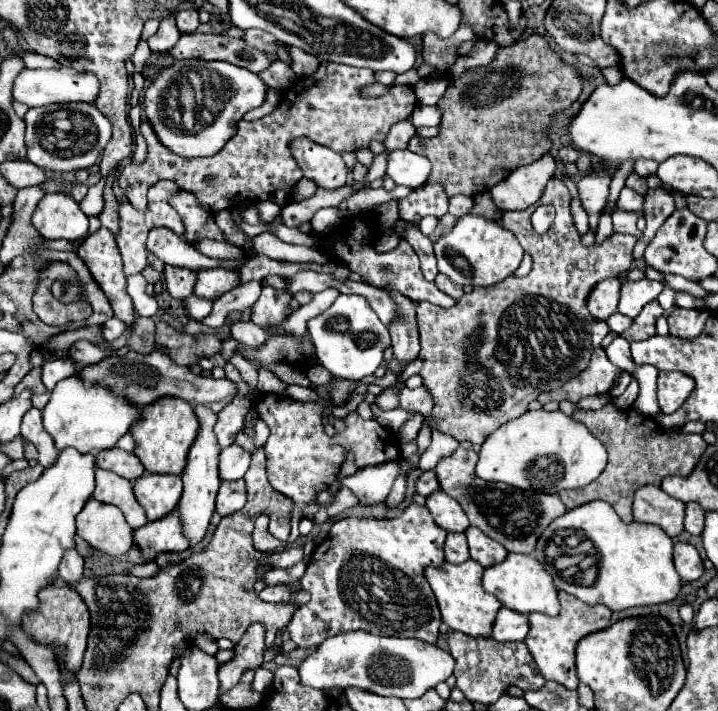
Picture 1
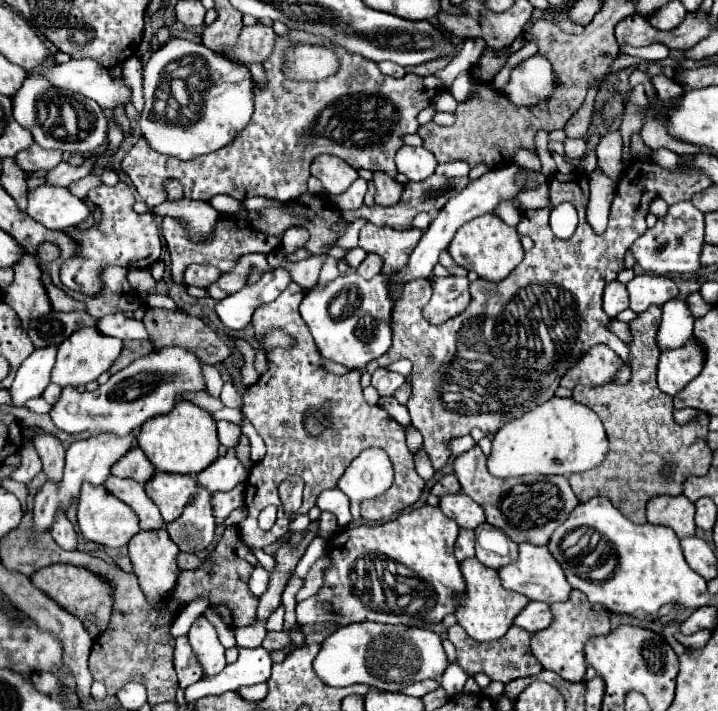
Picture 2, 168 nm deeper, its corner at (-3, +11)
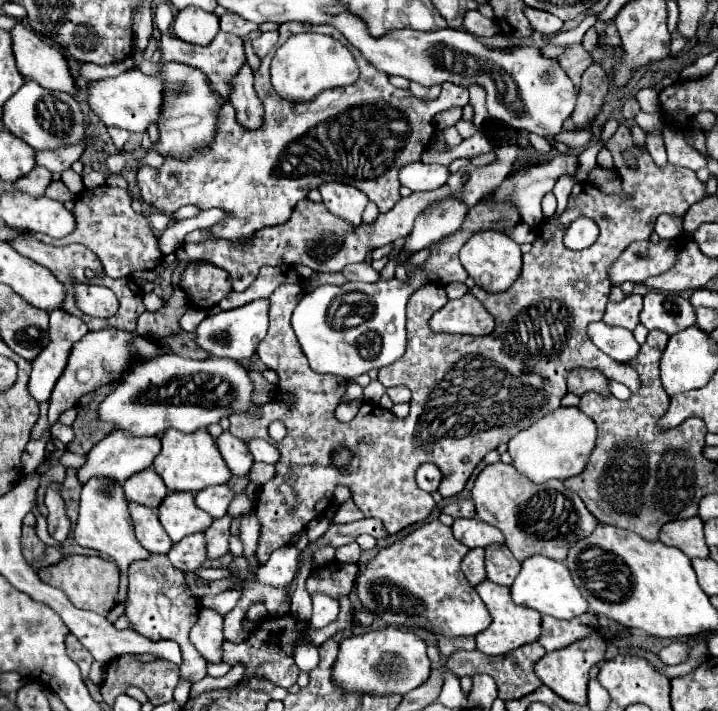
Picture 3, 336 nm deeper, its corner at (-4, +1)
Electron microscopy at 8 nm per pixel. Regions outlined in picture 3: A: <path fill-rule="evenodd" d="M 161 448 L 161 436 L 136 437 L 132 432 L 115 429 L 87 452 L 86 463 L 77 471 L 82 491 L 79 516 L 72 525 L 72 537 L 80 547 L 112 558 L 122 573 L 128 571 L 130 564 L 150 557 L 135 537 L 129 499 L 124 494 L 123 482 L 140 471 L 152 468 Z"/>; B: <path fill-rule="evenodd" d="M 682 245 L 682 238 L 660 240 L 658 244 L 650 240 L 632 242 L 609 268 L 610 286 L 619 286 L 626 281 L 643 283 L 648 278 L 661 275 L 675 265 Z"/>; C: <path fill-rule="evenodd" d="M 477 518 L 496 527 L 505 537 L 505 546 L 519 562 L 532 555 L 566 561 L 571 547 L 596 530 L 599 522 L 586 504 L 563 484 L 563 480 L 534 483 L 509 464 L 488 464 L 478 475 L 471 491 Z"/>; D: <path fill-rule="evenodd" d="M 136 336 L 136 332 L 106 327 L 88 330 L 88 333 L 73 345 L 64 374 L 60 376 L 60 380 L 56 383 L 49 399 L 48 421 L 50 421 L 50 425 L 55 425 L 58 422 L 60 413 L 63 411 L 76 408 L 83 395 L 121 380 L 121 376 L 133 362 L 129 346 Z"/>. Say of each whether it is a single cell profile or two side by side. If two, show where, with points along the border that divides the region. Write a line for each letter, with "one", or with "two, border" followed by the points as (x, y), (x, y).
A: two, border (82, 484), (94, 475), (116, 478), (122, 484)
B: one
C: one
D: one

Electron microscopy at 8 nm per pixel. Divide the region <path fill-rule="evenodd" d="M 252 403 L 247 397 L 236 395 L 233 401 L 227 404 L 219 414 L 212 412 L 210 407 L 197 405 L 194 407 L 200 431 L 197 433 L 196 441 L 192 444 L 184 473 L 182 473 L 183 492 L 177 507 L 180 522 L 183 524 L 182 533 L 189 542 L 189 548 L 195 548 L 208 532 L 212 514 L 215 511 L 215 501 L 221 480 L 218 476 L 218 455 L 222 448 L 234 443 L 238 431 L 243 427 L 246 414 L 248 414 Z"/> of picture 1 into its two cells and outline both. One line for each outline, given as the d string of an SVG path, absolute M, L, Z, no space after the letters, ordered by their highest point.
M236 395L233 401L227 404L219 414L214 428L220 448L231 446L234 443L238 431L243 427L246 414L248 414L252 403L247 397Z
M203 405L194 407L194 413L199 420L200 431L189 450L187 465L181 475L183 492L177 507L180 522L183 524L182 533L188 540L190 549L198 546L208 532L208 526L211 525L210 519L215 511L217 492L222 482L217 471L218 455L221 448L214 432L217 414L212 412L210 407Z

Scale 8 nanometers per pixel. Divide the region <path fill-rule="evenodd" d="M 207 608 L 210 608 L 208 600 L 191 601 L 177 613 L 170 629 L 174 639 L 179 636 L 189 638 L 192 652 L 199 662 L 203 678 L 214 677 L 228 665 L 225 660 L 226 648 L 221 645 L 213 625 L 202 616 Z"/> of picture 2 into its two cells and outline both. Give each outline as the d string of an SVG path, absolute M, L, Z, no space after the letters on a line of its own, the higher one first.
M193 600L189 605L181 609L177 613L173 624L171 624L170 632L172 637L175 639L179 636L188 635L191 625L195 624L195 621L198 620L199 616L202 616L207 608L210 608L208 600Z
M199 616L186 636L199 662L203 678L214 677L228 665L225 660L226 648L221 645L213 625L207 621L206 617Z

